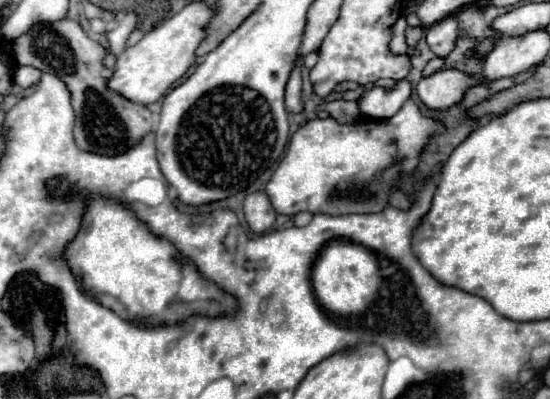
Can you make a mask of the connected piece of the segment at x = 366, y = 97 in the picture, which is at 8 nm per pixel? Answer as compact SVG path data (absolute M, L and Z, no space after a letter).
M400 80L392 90L378 88L378 86L374 86L372 90L366 90L360 96L358 108L360 108L360 114L366 118L386 120L386 118L392 118L408 98L410 98L410 82Z

